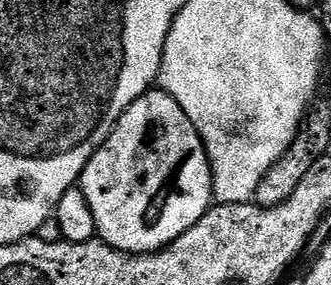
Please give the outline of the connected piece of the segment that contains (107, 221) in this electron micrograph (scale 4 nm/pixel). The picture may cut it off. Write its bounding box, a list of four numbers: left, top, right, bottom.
[80,92,214,254]

